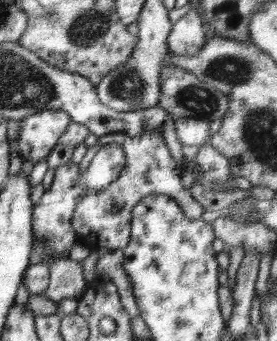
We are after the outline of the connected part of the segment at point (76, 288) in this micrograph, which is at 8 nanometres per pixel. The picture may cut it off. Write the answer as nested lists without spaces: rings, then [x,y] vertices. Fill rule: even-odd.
[[[55,253],[53,258],[47,255],[47,263],[51,267],[51,284],[42,295],[56,304],[61,300],[80,298],[86,284],[81,261]]]

